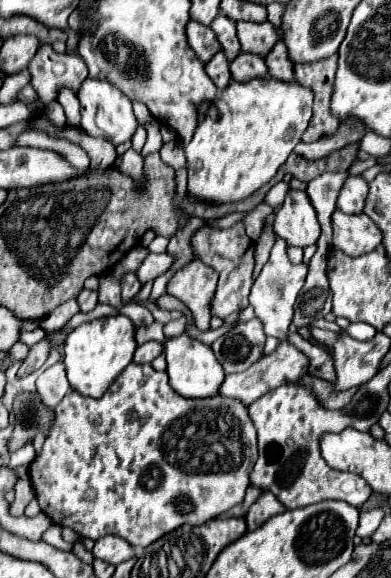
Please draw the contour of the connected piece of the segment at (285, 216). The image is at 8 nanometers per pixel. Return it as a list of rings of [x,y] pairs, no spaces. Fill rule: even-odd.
[[[291,190],[283,206],[275,214],[275,232],[287,242],[287,246],[307,248],[319,240],[321,226],[317,222],[315,208],[309,196],[299,190]]]

